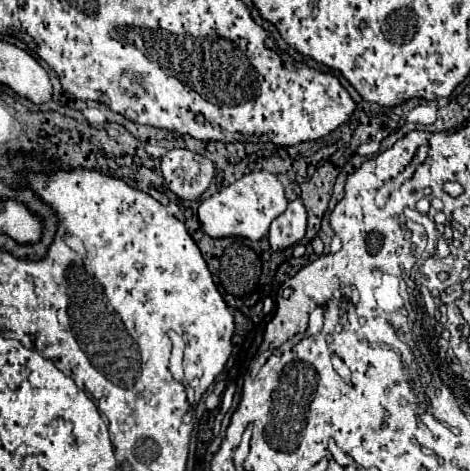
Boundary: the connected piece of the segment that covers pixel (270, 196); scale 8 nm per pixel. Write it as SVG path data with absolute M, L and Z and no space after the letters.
M255 171L233 185L219 189L209 199L203 199L197 209L197 219L201 223L201 229L213 237L213 239L225 239L225 237L245 237L251 241L259 241L267 235L271 221L281 215L287 207L287 199L283 195L283 185L277 181L273 173L267 171Z

